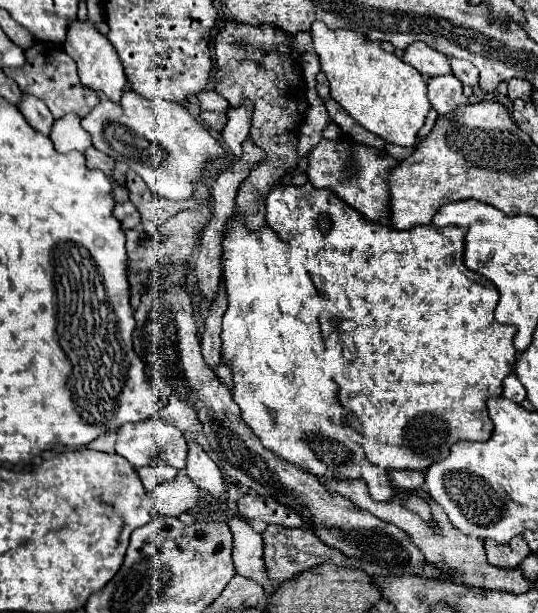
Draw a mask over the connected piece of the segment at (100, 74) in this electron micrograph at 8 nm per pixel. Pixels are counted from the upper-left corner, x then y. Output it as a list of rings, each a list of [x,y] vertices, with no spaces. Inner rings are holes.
[[[79,18],[69,20],[69,24],[67,24],[67,40],[65,40],[63,48],[77,62],[81,84],[89,86],[91,90],[105,92],[107,98],[113,100],[113,102],[121,100],[121,92],[123,92],[123,88],[127,84],[127,76],[125,76],[123,66],[119,62],[117,50],[111,46],[109,38],[97,30],[93,20],[89,20],[89,18],[87,20],[79,20]]]

